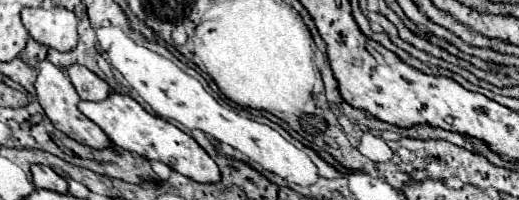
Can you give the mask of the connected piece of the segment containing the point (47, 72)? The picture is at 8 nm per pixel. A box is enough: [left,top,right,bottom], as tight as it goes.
[35,59,111,147]

